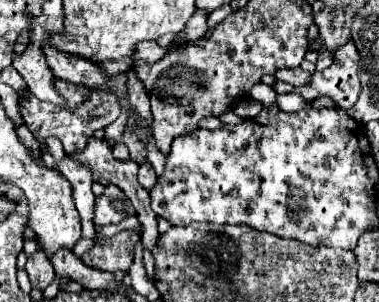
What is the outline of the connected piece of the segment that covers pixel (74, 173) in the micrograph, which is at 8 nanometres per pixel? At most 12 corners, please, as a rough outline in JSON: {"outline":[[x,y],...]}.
{"outline":[[48,150],[44,164],[72,184],[84,238],[94,238],[92,170],[84,162],[56,162]]}

